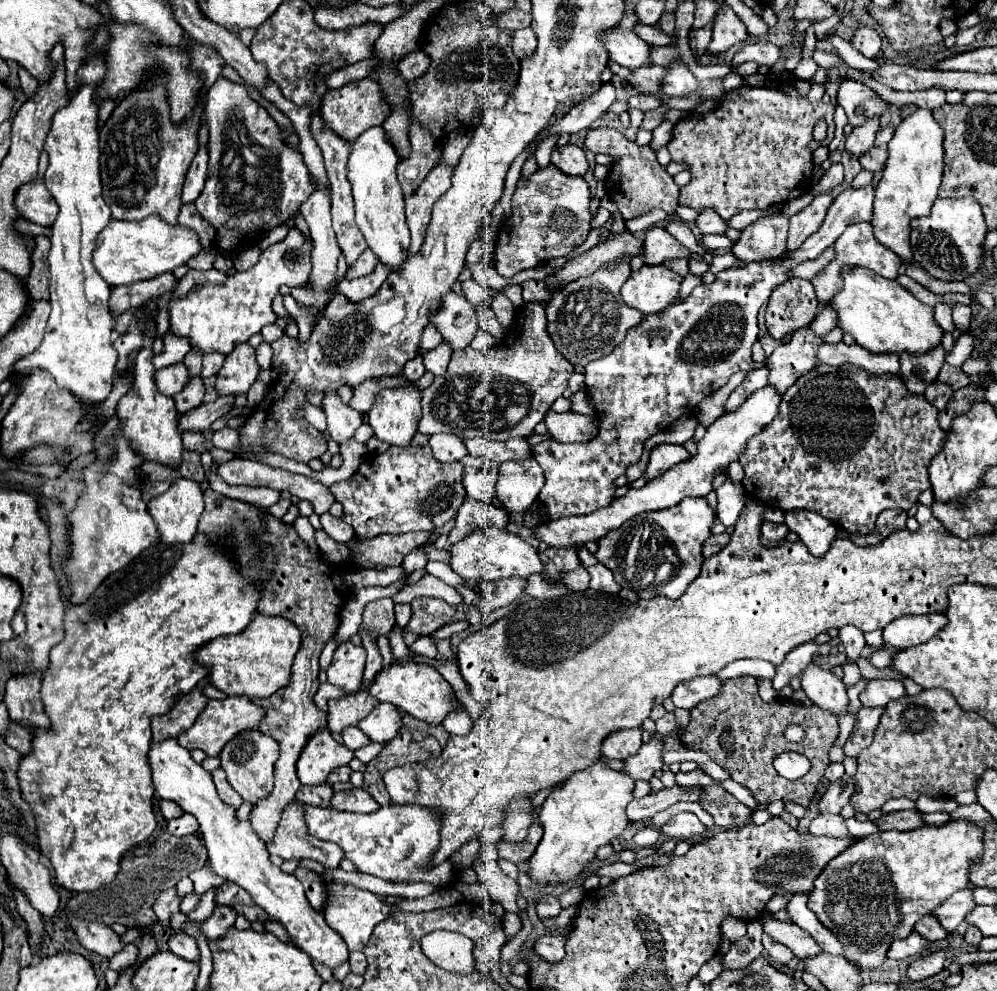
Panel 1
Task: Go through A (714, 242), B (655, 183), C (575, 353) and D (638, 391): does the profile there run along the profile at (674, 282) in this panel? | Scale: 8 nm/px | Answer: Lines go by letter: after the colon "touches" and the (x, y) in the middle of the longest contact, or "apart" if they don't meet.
A: apart
B: apart
C: touches (625, 301)
D: touches (656, 313)

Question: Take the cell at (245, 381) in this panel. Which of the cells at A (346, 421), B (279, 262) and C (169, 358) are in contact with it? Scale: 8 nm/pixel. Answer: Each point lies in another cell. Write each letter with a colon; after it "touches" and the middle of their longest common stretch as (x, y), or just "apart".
A: apart
B: touches (233, 346)
C: apart

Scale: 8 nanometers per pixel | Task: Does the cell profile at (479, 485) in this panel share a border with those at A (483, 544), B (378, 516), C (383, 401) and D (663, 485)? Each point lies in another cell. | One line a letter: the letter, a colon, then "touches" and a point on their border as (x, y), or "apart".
A: apart
B: touches (462, 478)
C: apart
D: apart

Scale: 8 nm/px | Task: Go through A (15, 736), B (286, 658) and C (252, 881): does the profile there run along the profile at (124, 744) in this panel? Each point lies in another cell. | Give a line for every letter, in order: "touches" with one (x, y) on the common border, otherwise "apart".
A: touches (32, 745)
B: touches (214, 639)
C: touches (150, 769)

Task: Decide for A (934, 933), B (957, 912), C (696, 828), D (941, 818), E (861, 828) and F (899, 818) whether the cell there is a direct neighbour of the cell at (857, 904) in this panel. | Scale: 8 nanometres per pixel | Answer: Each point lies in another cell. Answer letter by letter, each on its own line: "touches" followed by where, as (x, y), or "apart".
A: touches (919, 919)
B: touches (949, 896)
C: apart
D: touches (937, 825)
E: touches (868, 833)
F: touches (901, 830)

